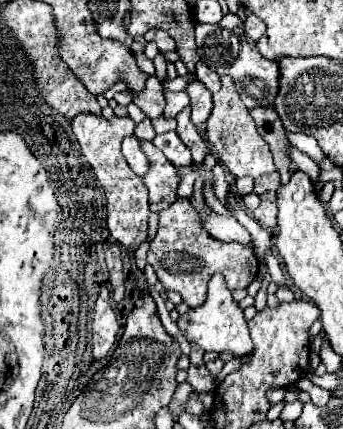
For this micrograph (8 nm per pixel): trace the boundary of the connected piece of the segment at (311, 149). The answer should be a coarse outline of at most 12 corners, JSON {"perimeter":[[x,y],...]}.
{"perimeter":[[287,134],[289,142],[317,164],[325,154],[311,136]]}

